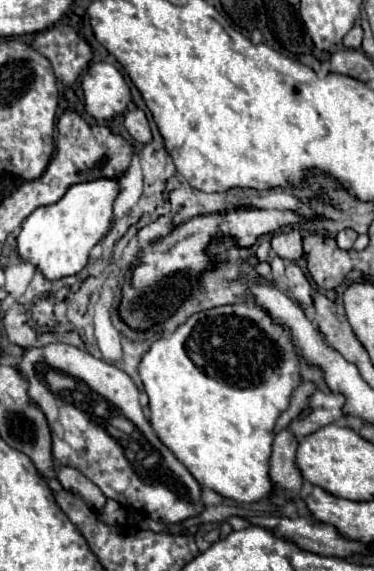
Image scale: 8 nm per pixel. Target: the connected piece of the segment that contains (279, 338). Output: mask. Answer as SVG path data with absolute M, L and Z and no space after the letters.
M251 303L223 305L195 313L171 337L151 345L141 359L139 375L149 395L153 431L201 487L239 503L255 503L271 495L267 469L275 423L279 415L289 409L293 391L303 383L301 357L285 325L275 323L269 313Z

